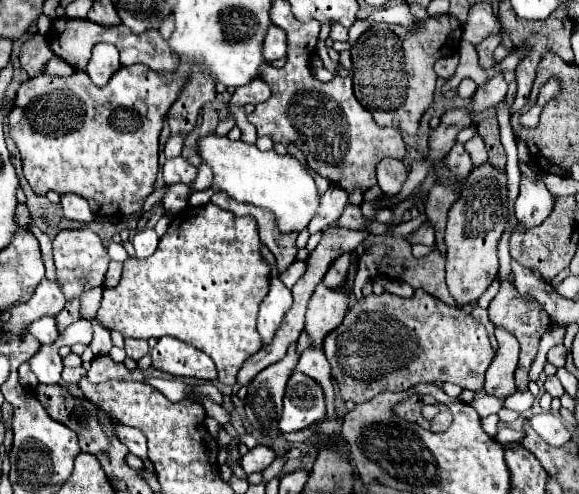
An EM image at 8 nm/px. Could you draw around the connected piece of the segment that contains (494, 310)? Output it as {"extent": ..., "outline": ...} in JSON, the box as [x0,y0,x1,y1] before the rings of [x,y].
{"extent":[489,281,549,391],"outline":[[[501,281],[501,289],[489,305],[489,319],[495,327],[501,327],[517,337],[517,341],[521,345],[521,353],[519,353],[519,363],[515,369],[515,385],[517,385],[517,391],[527,391],[529,367],[537,355],[537,345],[539,345],[543,333],[549,329],[549,315],[543,311],[543,307],[535,299],[519,295],[515,285],[511,285],[509,281]]]}

